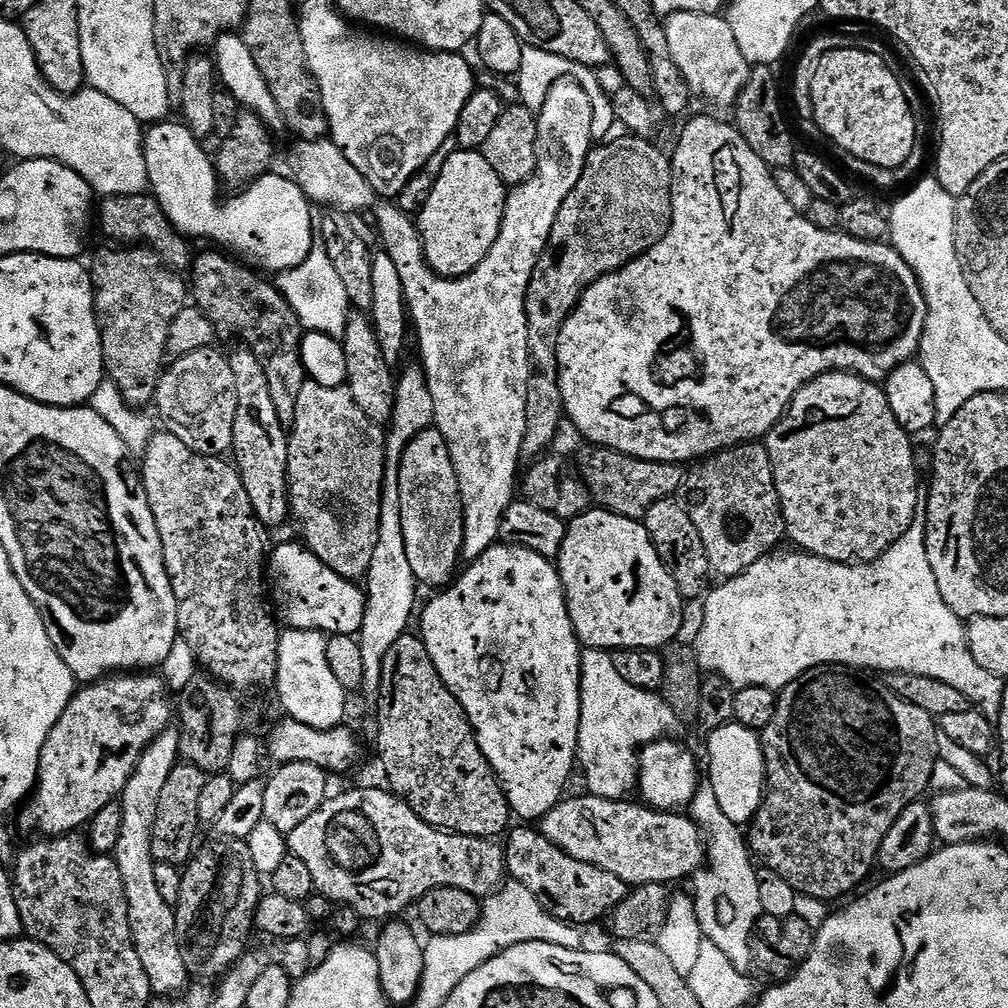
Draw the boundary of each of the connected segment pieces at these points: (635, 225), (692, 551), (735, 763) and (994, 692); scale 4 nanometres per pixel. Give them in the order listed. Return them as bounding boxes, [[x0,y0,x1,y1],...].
[[523,134,674,462],[642,498,714,602],[706,722,764,826],[694,523,1006,721]]

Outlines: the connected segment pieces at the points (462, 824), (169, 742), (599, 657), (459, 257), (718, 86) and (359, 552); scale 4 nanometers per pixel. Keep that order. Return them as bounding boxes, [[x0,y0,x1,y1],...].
[[376,634,514,840],[114,726,190,996],[576,648,678,800],[418,150,506,280],[664,12,750,108],[288,378,388,582]]

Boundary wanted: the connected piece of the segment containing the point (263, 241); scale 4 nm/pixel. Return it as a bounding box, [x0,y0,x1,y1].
[144,122,316,274]

